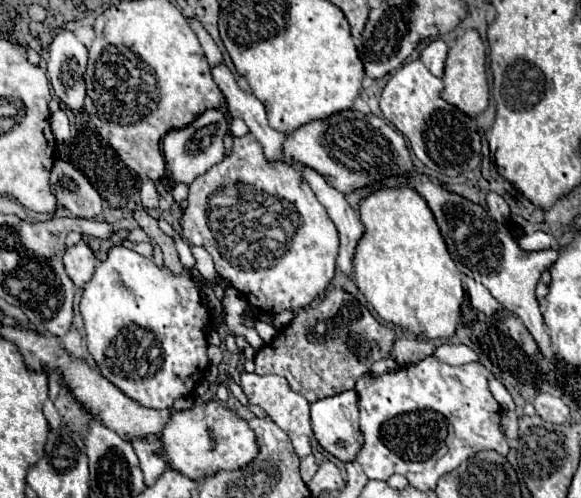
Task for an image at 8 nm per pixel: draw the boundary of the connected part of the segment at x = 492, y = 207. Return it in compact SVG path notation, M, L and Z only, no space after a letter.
M487 192L485 200L487 200L487 210L489 210L491 218L495 218L497 222L507 222L509 220L509 206L503 200L503 196L499 196L495 192Z

